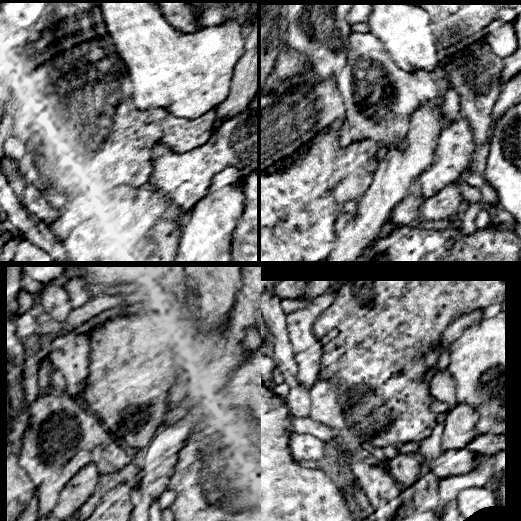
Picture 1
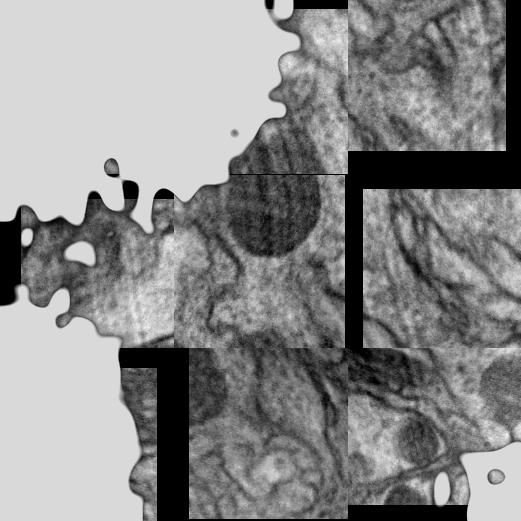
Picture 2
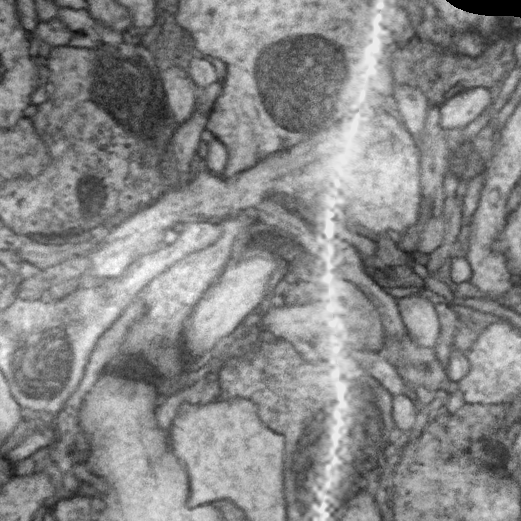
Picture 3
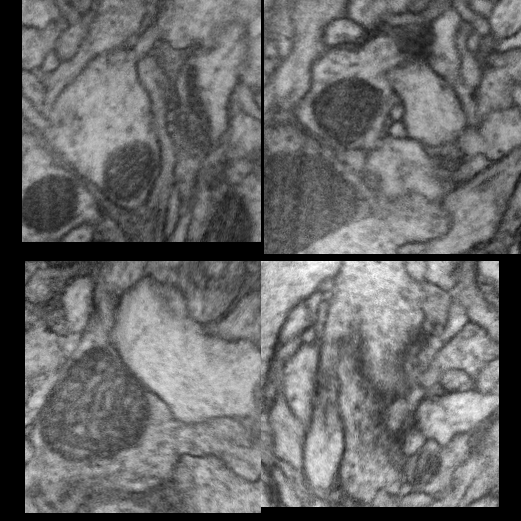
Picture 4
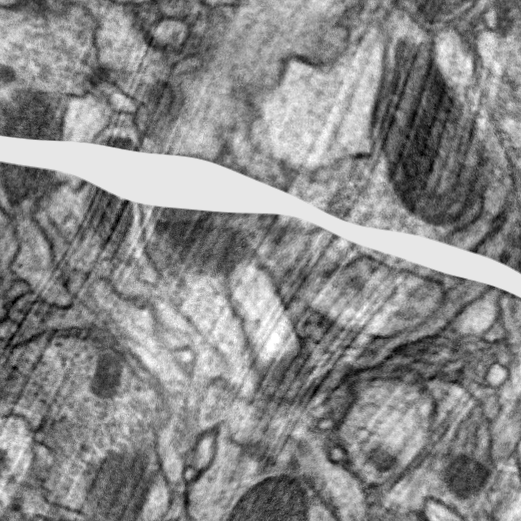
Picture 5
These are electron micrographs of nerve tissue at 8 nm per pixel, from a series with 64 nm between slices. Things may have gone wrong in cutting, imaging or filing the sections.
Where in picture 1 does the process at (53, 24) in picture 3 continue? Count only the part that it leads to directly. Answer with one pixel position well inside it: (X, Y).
(461, 425)

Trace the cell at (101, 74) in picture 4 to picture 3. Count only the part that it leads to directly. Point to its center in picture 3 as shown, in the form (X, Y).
(384, 194)

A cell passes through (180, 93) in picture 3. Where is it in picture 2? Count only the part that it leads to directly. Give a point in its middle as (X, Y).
(513, 276)

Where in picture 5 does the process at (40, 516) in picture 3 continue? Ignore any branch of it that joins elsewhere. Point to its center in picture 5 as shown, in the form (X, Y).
(145, 19)

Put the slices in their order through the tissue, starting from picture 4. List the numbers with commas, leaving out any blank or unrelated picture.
4, 2, 1, 5, 3

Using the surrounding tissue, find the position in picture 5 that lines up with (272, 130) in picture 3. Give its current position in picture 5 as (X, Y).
(248, 483)

